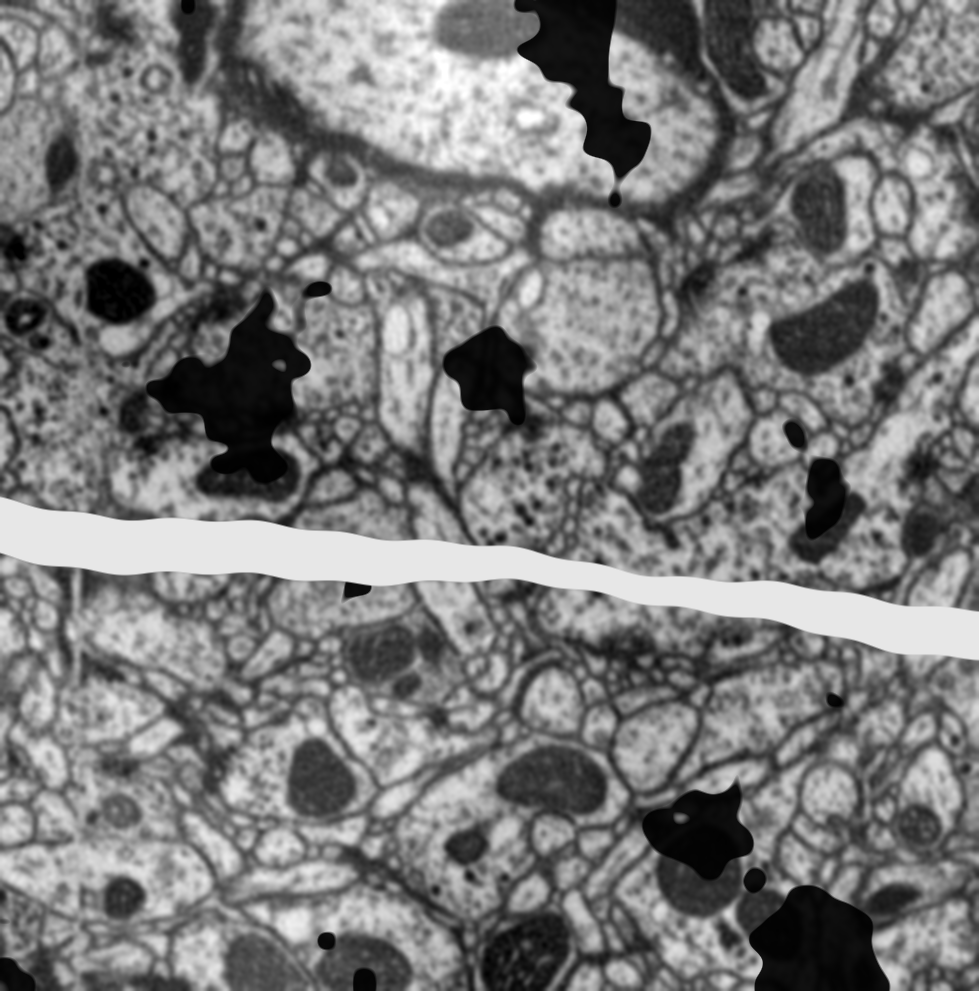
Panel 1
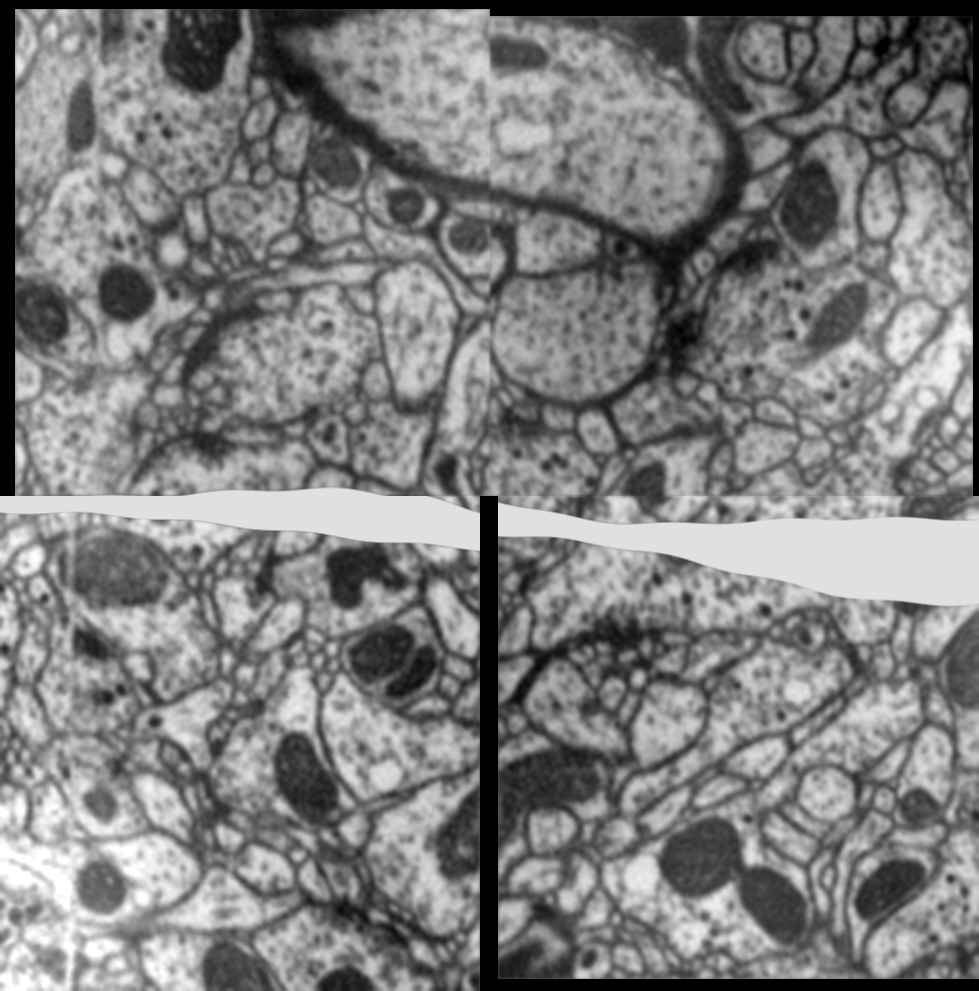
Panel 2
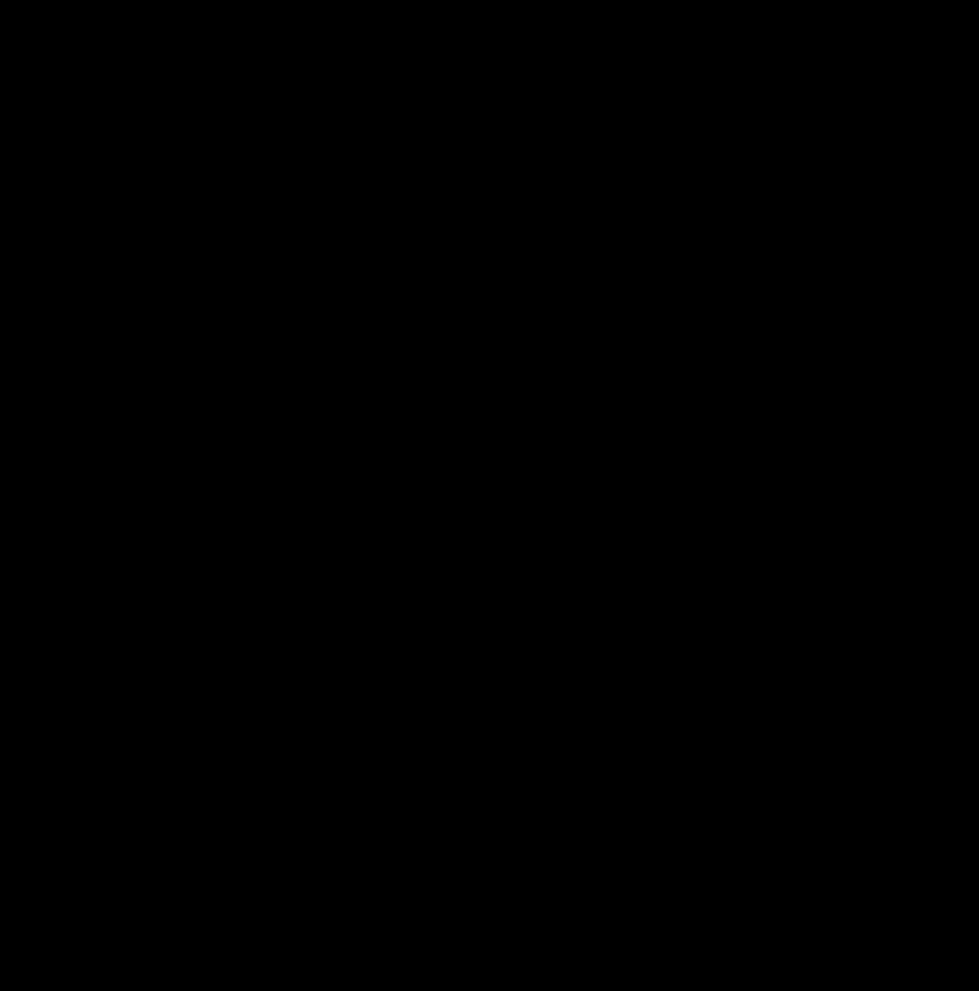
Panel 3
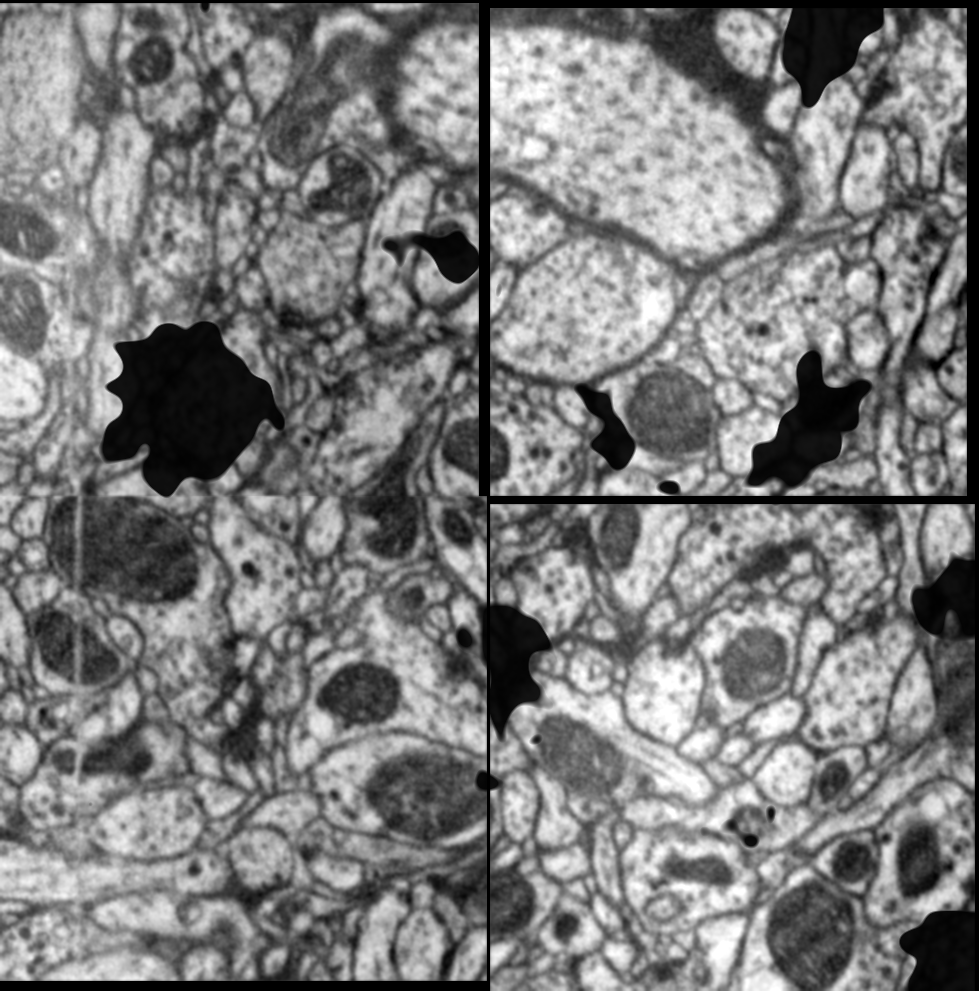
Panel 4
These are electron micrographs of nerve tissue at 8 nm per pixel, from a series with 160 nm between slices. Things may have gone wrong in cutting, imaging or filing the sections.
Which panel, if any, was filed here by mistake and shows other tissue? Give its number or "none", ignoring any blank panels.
none

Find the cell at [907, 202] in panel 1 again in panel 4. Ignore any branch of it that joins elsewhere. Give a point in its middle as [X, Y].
[864, 185]

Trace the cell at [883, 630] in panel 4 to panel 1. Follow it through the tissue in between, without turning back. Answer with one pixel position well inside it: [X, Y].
[711, 898]

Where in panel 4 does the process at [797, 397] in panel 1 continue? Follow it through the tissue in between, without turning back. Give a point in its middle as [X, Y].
[733, 398]

